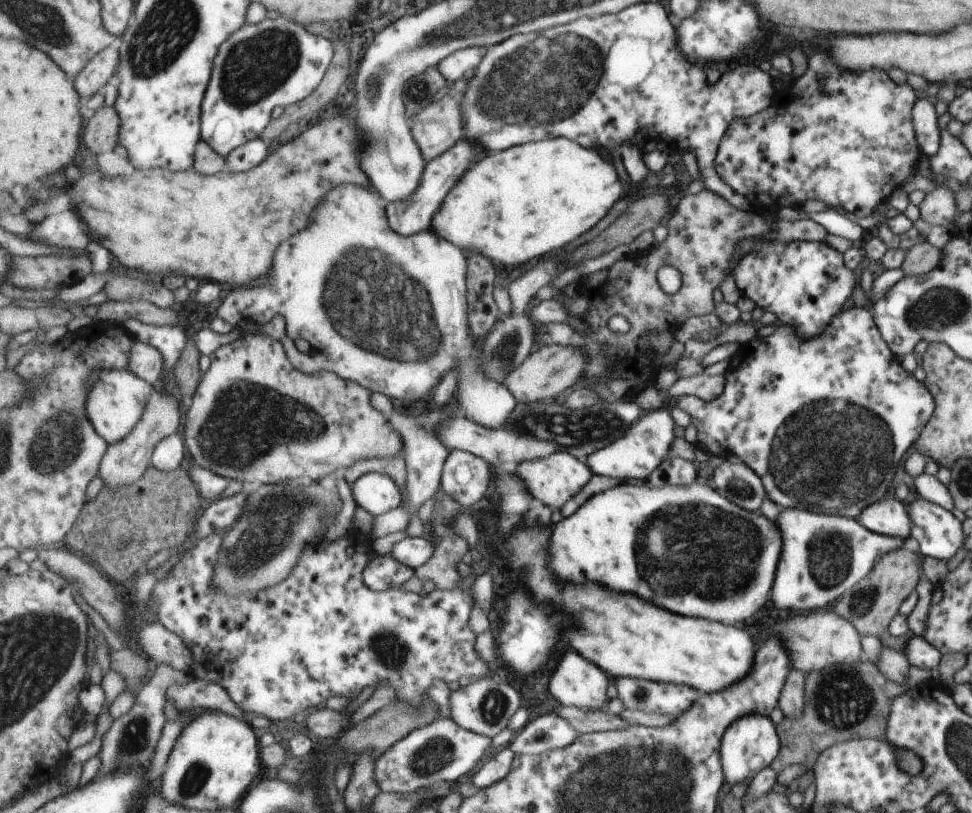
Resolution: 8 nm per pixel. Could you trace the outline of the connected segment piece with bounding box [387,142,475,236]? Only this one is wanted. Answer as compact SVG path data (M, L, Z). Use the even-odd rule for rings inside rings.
M459 142L457 146L453 146L453 150L447 150L445 154L441 154L441 158L435 158L433 162L429 162L429 166L425 166L425 178L421 178L421 190L417 190L417 194L413 194L409 202L391 202L387 206L389 222L393 230L405 236L427 230L431 226L435 212L439 212L445 196L449 194L449 190L461 180L461 176L469 170L473 162L475 162L475 150L469 142Z

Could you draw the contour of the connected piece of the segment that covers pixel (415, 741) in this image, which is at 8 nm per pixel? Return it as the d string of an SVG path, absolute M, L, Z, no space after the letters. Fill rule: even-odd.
M440 718L389 747L375 764L375 780L382 791L397 794L415 793L421 788L432 789L442 785L447 787L459 776L465 777L477 768L479 760L491 751L491 739L459 726L455 720Z

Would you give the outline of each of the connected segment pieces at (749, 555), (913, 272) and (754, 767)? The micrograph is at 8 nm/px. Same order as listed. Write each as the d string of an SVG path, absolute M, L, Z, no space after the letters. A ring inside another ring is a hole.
M692 483L683 487L663 486L659 488L649 487L648 485L631 486L631 484L623 484L623 486L617 486L617 488L613 486L613 488L605 490L605 492L593 494L569 518L565 518L561 524L557 524L555 536L551 540L551 568L557 574L557 580L563 580L563 582L565 580L581 582L583 576L585 576L585 580L599 582L599 584L603 584L603 586L607 586L611 590L633 592L633 594L637 594L637 596L641 596L645 600L651 600L657 606L663 606L665 610L681 614L681 616L695 616L695 618L699 616L699 618L707 618L707 620L719 620L719 622L723 620L727 624L735 622L731 626L743 626L765 606L765 602L769 598L769 588L773 583L775 566L777 565L780 551L781 536L779 536L779 530L777 530L775 522L767 520L757 511L748 512L737 507L731 500L708 486Z
M926 241L915 244L915 246L907 249L905 260L903 260L903 264L899 268L907 277L919 277L927 274L929 270L933 270L937 266L941 250L943 248L935 248L935 246L931 246Z
M749 714L749 718L740 718L724 730L725 738L721 738L721 767L724 768L725 784L732 788L739 782L746 780L747 784L761 770L769 770L772 762L780 751L779 734L775 734L769 717L759 714Z

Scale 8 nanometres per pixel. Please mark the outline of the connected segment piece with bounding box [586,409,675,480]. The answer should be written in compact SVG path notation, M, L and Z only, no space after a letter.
M656 409L644 412L641 418L637 418L631 426L628 426L621 438L594 451L586 462L591 470L599 476L620 480L623 478L625 480L627 478L646 480L652 474L651 470L657 469L657 466L665 460L667 448L673 440L673 426L675 426L675 422L671 420L671 416L666 410Z

